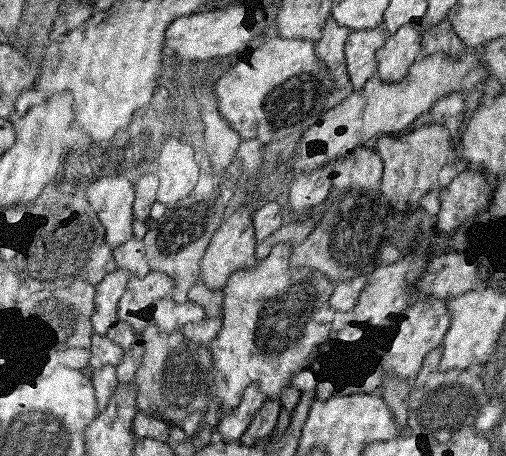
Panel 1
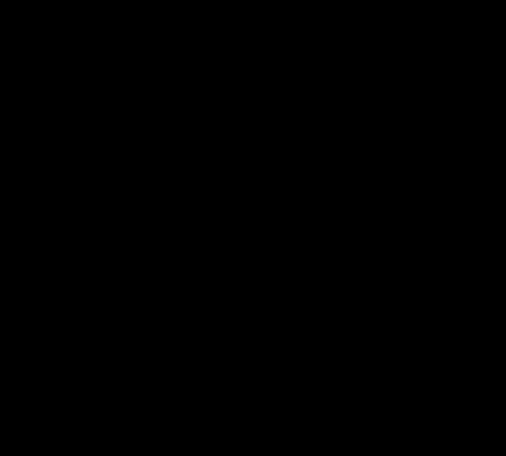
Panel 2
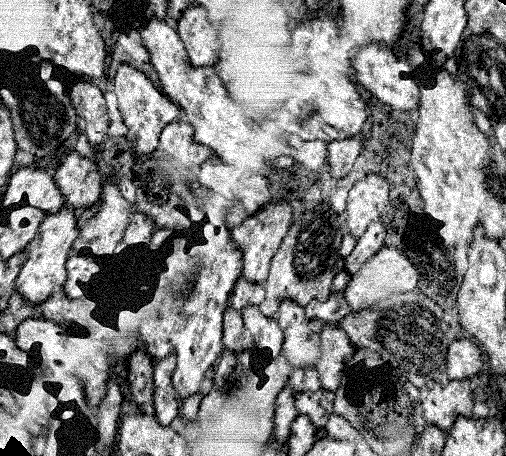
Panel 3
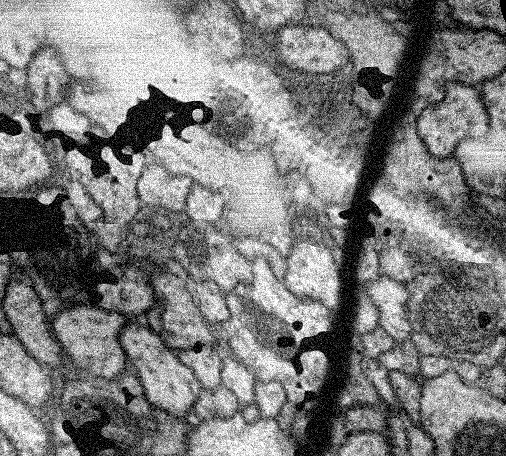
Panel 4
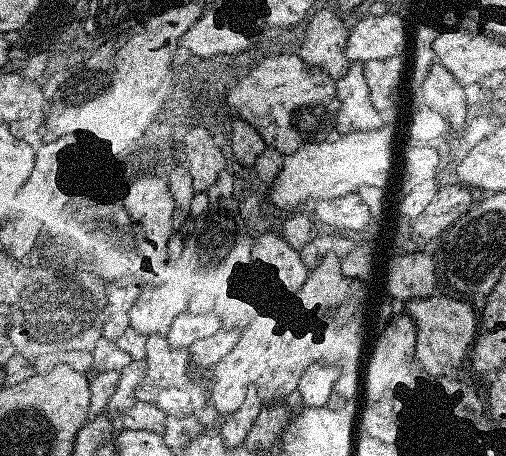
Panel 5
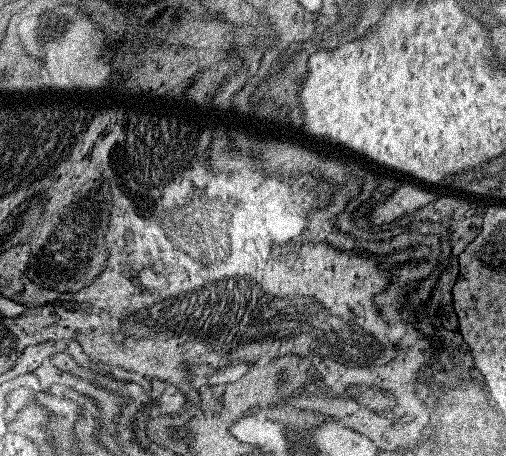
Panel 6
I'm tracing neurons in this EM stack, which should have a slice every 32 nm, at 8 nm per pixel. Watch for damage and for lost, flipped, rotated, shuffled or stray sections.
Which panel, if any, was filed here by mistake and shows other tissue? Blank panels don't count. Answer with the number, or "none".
6

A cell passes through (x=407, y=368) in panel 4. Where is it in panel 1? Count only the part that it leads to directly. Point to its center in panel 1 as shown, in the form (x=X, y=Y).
(x=103, y=351)

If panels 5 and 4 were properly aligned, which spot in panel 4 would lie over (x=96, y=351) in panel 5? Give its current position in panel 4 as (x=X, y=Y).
(x=417, y=357)

